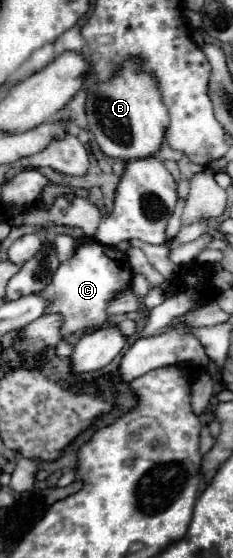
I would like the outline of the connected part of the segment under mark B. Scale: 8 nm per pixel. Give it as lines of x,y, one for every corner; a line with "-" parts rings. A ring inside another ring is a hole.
129,60
121,72
109,82
97,82
87,92
87,120
99,148
123,162
155,156
165,140
169,114
161,102
161,94
153,76
141,72
139,60

